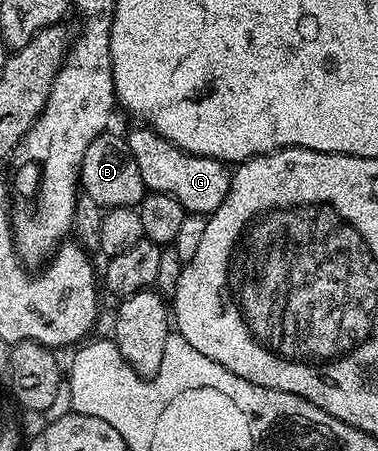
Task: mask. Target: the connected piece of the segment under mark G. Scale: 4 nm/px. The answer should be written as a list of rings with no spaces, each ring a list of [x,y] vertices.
[[[145,124],[135,127],[131,134],[125,135],[125,139],[136,160],[136,168],[140,168],[140,180],[144,180],[147,191],[176,196],[187,214],[209,216],[216,208],[220,208],[220,204],[224,204],[224,196],[228,196],[230,191],[232,173],[227,163],[199,154],[189,154]]]

